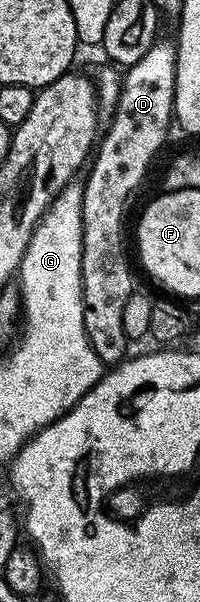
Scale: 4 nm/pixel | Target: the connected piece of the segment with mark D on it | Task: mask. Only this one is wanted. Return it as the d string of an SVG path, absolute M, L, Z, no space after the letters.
M159 37L140 61L125 68L118 88L114 120L107 131L105 128L82 183L84 333L88 333L88 341L104 365L117 365L128 355L124 304L136 290L136 283L130 276L130 263L126 260L126 206L145 181L150 162L165 145L170 123L172 127L177 60L177 42L173 38Z

